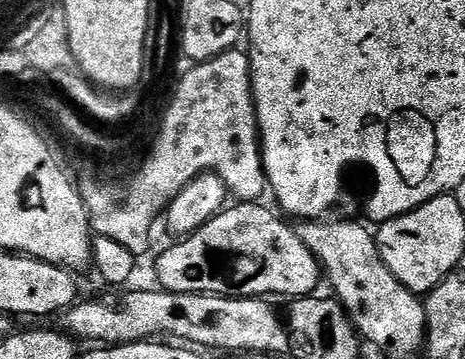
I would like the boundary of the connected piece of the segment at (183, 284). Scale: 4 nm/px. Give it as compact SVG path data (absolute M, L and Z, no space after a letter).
M232 203L198 231L177 240L157 261L161 290L257 299L313 296L320 281L322 285L320 261L302 243L299 232L292 230L289 222L272 209L267 209L264 203Z

